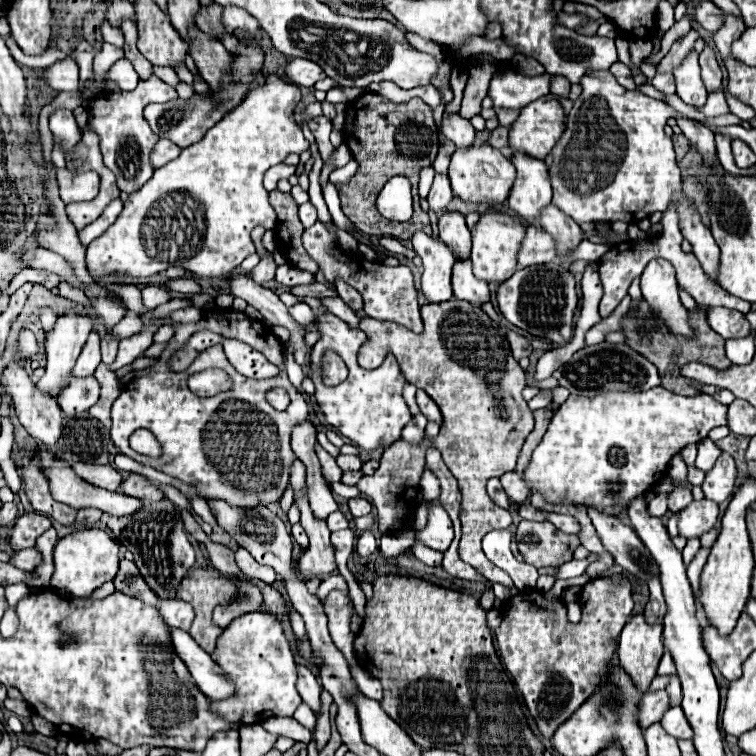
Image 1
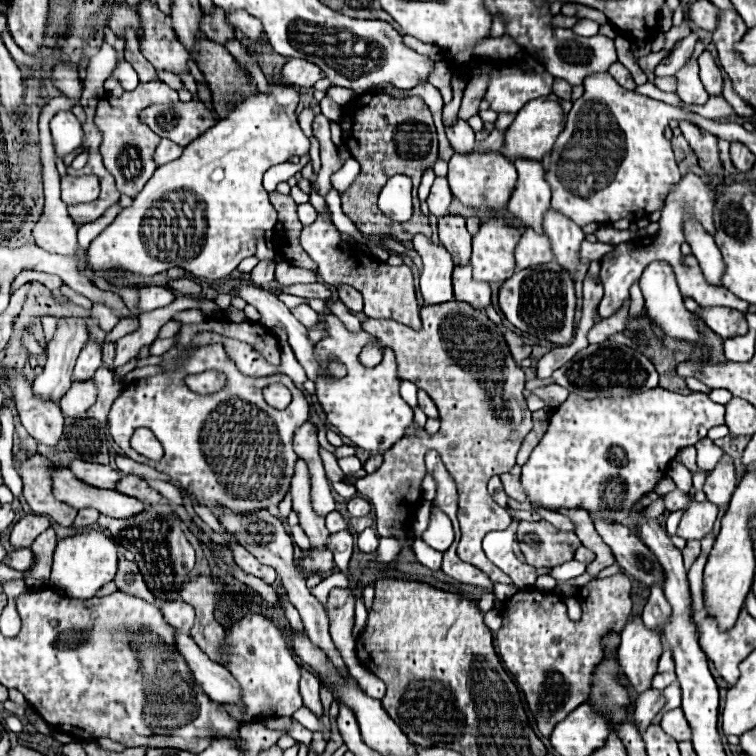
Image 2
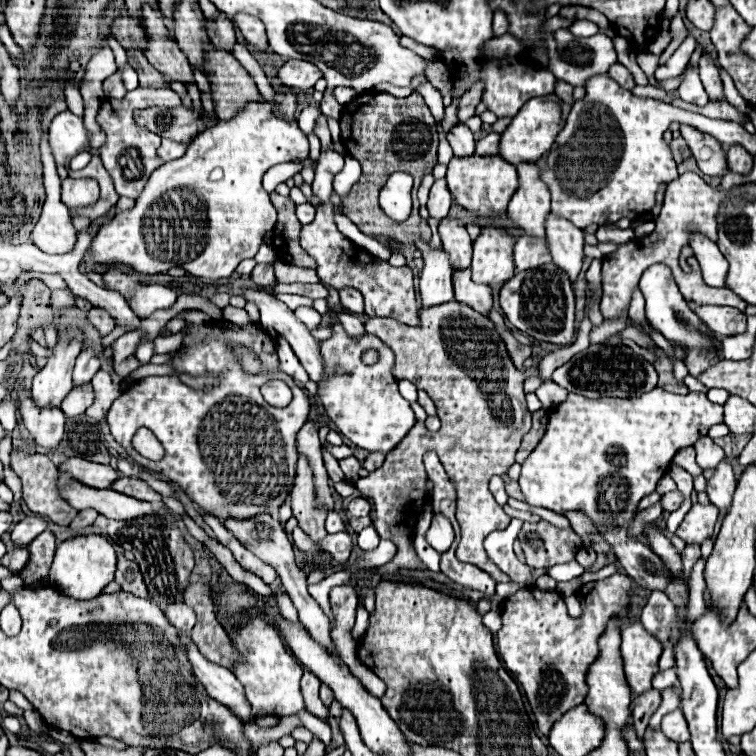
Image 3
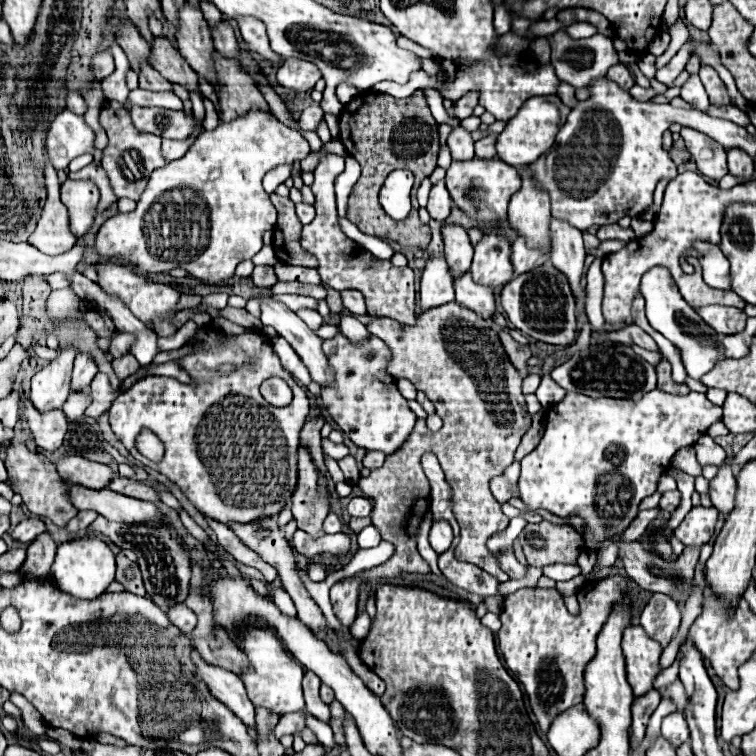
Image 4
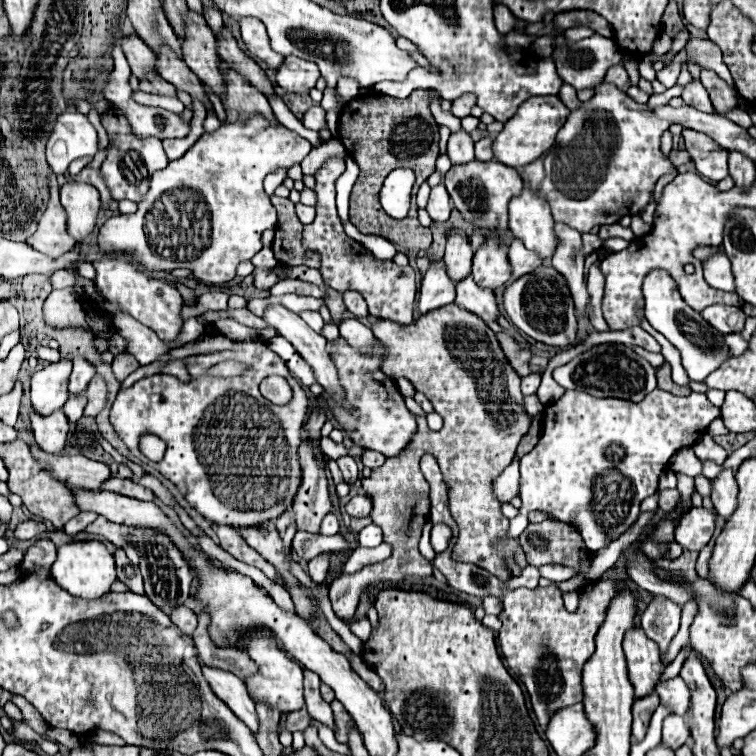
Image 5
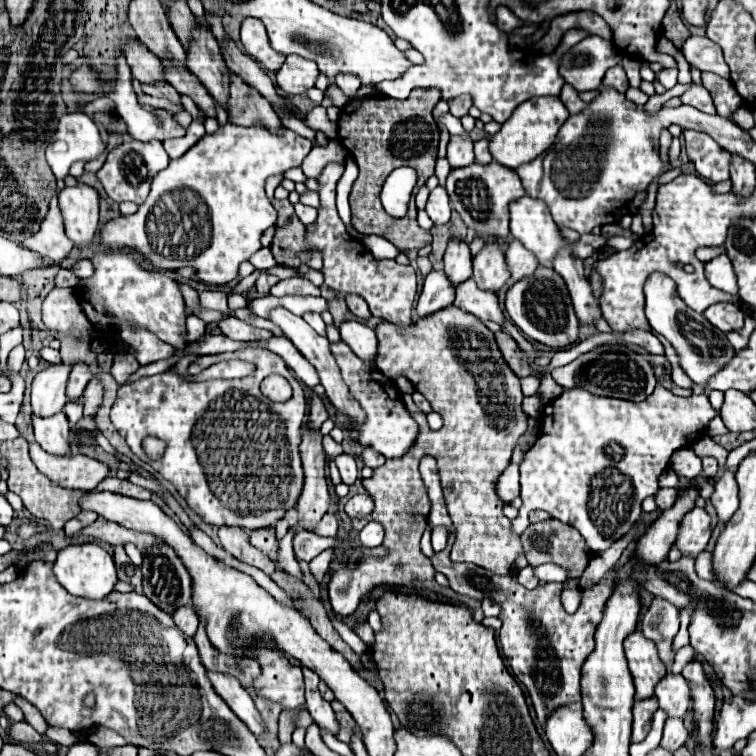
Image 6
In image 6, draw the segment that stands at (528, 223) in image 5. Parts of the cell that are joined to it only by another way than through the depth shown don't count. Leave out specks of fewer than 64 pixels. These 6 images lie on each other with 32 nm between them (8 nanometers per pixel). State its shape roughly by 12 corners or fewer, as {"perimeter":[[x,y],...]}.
{"perimeter":[[544,200],[510,204],[510,232],[540,266],[566,246]]}

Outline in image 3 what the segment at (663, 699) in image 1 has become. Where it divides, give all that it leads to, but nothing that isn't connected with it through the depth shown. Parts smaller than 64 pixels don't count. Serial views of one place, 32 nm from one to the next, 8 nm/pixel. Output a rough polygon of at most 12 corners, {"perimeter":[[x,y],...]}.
{"perimeter":[[658,690],[634,698],[632,722],[644,736],[652,714],[662,704]]}

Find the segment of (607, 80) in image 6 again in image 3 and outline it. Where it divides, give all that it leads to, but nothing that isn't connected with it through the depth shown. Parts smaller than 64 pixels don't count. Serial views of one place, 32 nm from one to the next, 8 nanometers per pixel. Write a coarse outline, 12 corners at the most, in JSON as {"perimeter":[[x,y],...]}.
{"perimeter":[[614,64],[608,74],[622,88],[632,90],[636,84],[632,74],[622,66]]}

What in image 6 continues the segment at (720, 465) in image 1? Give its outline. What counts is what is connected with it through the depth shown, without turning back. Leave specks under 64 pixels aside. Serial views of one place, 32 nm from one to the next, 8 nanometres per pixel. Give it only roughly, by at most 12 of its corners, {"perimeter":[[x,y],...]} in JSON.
{"perimeter":[[726,470],[714,482],[710,500],[718,518],[728,522],[738,508],[738,484]]}

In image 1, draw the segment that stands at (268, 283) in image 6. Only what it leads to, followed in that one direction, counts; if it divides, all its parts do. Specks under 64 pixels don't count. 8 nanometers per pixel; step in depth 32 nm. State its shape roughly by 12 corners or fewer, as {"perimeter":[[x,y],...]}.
{"perimeter":[[264,254],[252,270],[252,278],[262,284],[274,278],[272,254]]}

